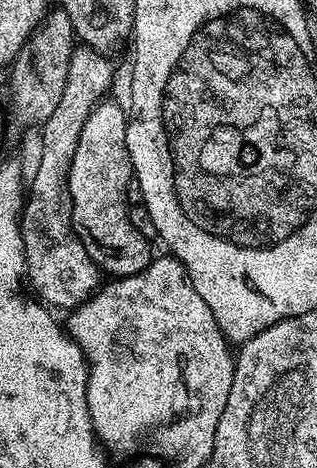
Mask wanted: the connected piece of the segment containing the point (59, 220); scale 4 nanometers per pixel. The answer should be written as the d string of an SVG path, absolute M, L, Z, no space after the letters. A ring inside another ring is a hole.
M74 49L71 68L67 72L67 88L63 88L59 108L55 108L45 125L40 127L43 160L40 161L36 179L28 187L27 201L19 219L25 249L25 278L38 294L34 295L54 311L76 310L92 297L99 286L98 268L91 256L87 256L87 248L83 248L83 240L79 240L73 227L69 169L75 156L75 148L79 144L79 132L83 132L83 124L87 124L87 116L108 95L105 93L113 82L113 66L105 58L108 57L104 53L95 50Z

